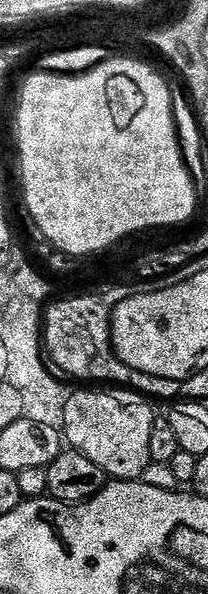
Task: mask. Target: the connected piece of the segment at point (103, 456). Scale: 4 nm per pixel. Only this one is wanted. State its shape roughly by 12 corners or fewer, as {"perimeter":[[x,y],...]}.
{"perimeter":[[125,387],[67,402],[63,440],[106,477],[141,480],[154,406]]}

